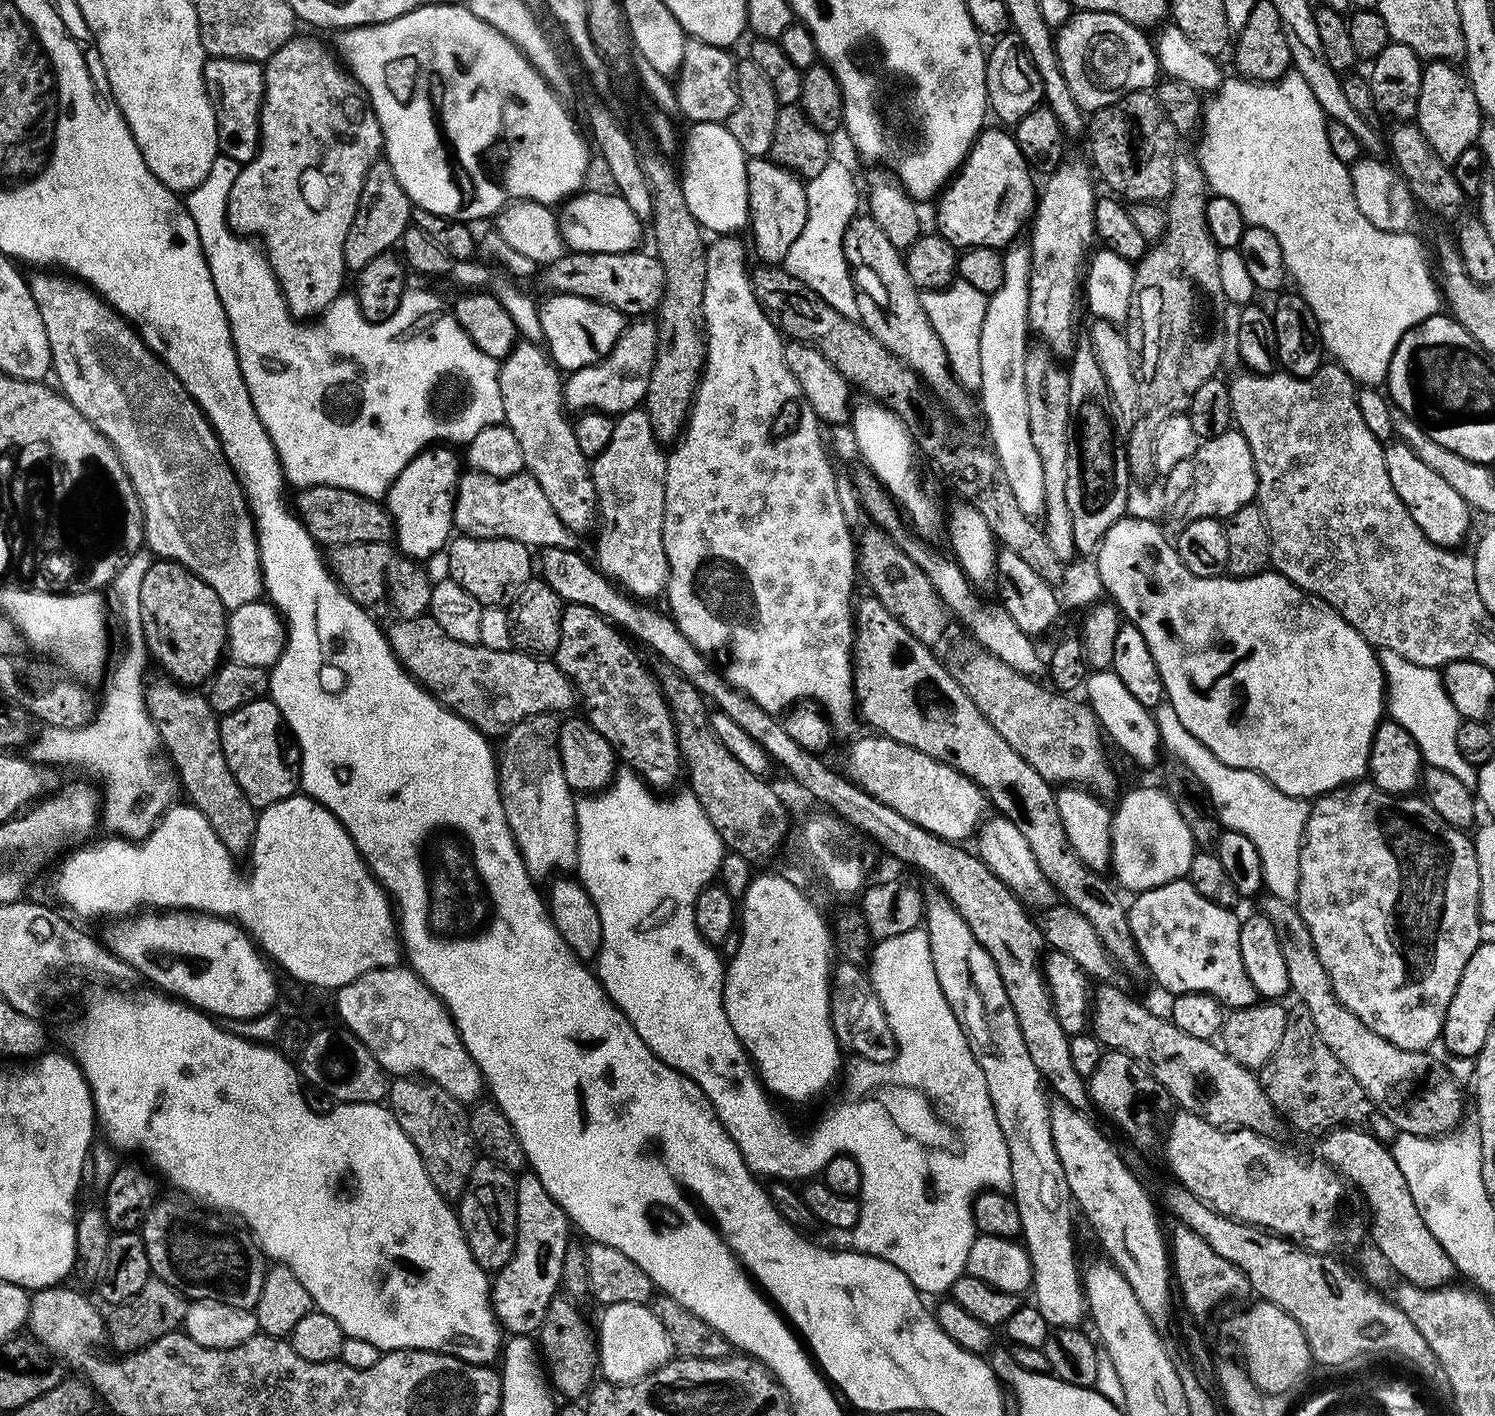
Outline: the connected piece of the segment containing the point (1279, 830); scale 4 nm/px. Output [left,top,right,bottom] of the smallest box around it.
[1154,704,1309,901]

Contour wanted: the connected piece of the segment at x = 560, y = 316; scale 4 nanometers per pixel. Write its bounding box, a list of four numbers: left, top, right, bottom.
[539,294,626,374]

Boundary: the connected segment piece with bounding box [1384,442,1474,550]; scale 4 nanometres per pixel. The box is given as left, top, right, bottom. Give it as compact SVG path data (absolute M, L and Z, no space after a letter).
M1389 443L1384 449L1384 457L1386 470L1390 474L1390 486L1394 486L1398 498L1402 498L1410 518L1418 522L1422 534L1438 546L1459 549L1460 543L1468 536L1468 527L1474 517L1473 509L1468 507L1462 494L1453 490L1435 470L1430 470L1430 466L1426 466L1426 462L1422 462L1422 458L1418 458L1408 444Z

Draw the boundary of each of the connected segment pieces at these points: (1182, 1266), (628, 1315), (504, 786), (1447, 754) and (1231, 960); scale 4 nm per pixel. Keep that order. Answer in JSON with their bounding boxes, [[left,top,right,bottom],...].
[[1170,1226,1249,1316],[598,1302,674,1384],[498,712,578,882],[1379,649,1477,789],[1127,878,1258,1009]]

